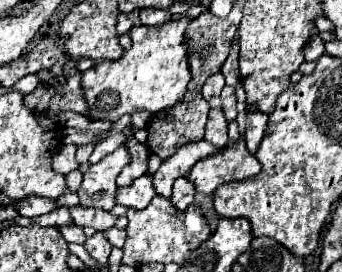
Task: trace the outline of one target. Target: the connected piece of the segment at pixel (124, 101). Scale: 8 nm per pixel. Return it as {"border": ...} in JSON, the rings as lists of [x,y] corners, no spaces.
{"border":[[[183,17],[179,21],[169,21],[161,27],[133,27],[129,31],[133,45],[129,51],[123,53],[121,59],[95,63],[91,69],[87,69],[83,73],[81,91],[89,105],[89,119],[117,121],[123,115],[133,115],[135,111],[147,111],[155,115],[161,109],[179,103],[191,79],[183,37],[187,25],[189,19]]]}

